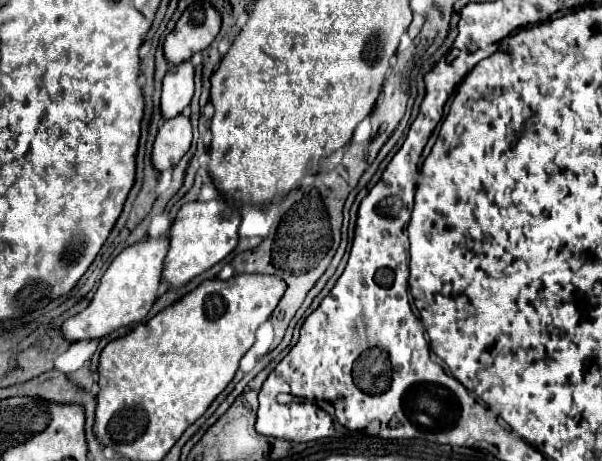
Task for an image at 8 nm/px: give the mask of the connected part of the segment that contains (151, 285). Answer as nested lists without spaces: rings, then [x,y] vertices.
[[[168,237],[142,239],[136,245],[126,247],[102,275],[98,291],[92,297],[90,305],[78,315],[62,323],[62,337],[70,343],[84,341],[84,339],[102,339],[118,331],[120,327],[140,323],[156,301],[156,291],[160,285],[162,259],[166,257],[166,247],[168,247]]]

